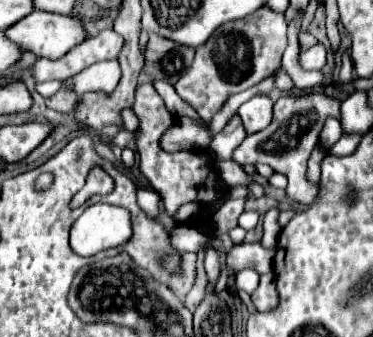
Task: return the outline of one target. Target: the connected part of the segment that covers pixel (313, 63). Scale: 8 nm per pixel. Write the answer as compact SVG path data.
M314 45L314 47L310 47L310 49L306 49L306 51L302 51L300 53L300 67L302 69L322 69L326 65L326 49L324 49L324 45Z

